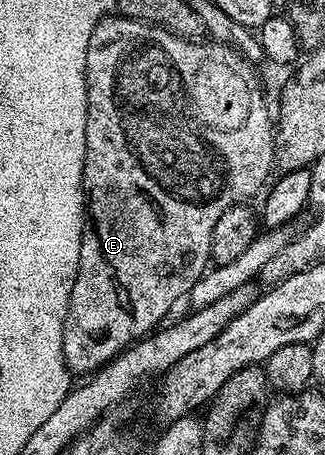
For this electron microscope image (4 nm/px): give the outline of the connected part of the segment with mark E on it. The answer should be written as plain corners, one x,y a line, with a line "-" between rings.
106,17
99,25
95,25
95,33
91,33
91,41
87,45
87,145
83,165
87,222
79,245
79,269
75,285
71,289
71,301
63,325
63,357
73,373
92,373
108,363
130,344
148,336
162,322
160,319
180,299
182,302
188,296
190,289
201,280
203,272
210,266
209,250
215,221
223,217
227,208
237,203
245,203
257,190
260,192
270,182
269,170
272,172
275,167
275,119
272,114
269,116
265,95
257,84
257,75
253,72
256,70
249,60
242,58
234,48
223,43
190,41
174,35
162,26
152,26
124,17
113,18

